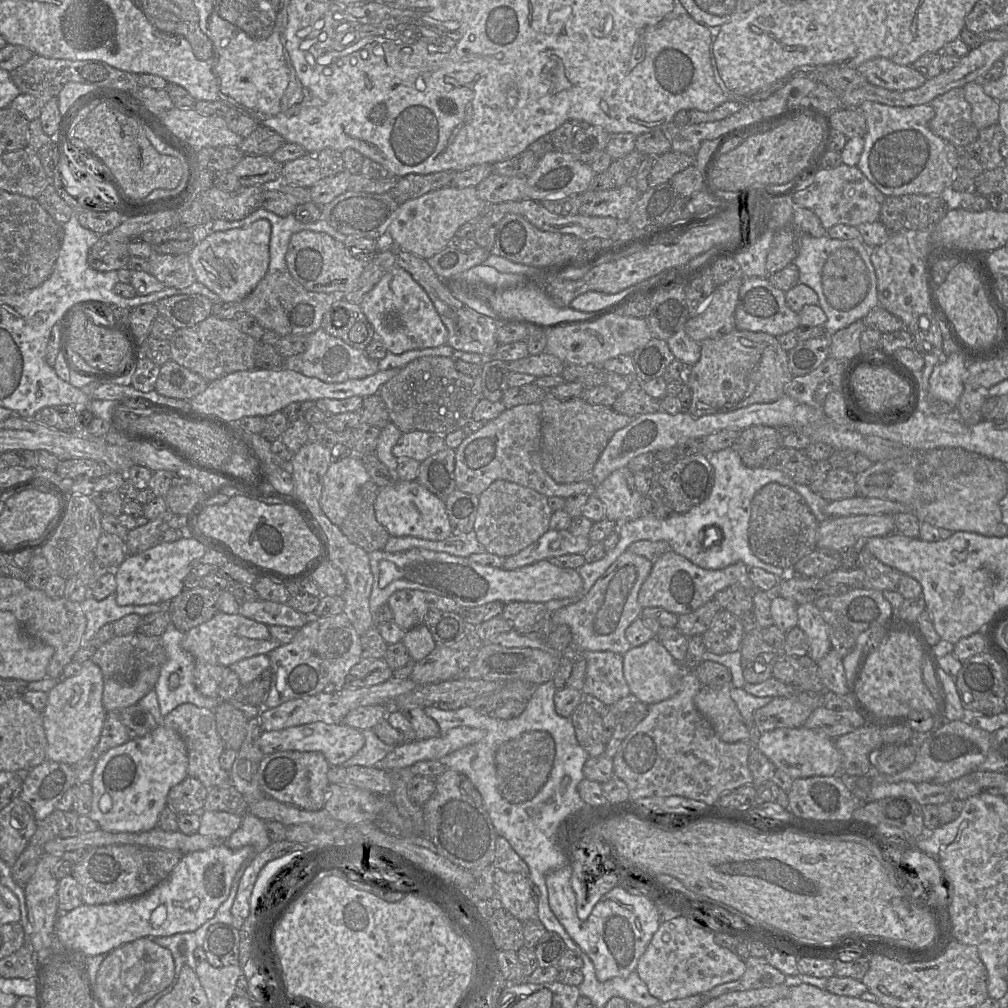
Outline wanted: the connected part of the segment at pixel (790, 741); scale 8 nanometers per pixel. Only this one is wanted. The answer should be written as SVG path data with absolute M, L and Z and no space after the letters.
M804 726L797 728L777 728L761 734L759 749L793 779L811 776L833 776L841 773L842 756L834 740Z

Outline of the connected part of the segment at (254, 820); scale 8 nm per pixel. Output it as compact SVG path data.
M248 812L243 816L240 827L226 840L226 845L230 849L252 846L254 854L257 854L267 848L271 842L265 821Z

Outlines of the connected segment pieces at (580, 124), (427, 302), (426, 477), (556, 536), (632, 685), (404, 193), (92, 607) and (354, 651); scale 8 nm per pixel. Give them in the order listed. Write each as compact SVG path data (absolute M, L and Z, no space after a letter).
M568 120L551 134L555 151L570 154L591 165L605 151L610 133L600 126L580 120Z
M398 265L391 267L364 295L360 307L375 336L394 354L448 344L449 332L428 294L409 272Z
M446 447L420 462L416 481L442 500L456 489L455 450Z
M550 528L523 550L506 557L502 568L514 570L540 560L549 560L552 557L584 554L590 544L589 538L586 536L574 536L568 529L554 530Z
M656 637L646 643L630 647L623 654L623 674L630 693L638 701L650 705L674 696L681 688L683 666L679 664Z
M446 170L430 174L407 174L398 178L389 193L399 204L402 204L430 191L451 185L456 173Z
M116 593L98 601L89 595L81 608L86 617L86 630L81 639L81 646L86 646L100 628L107 623L114 623L129 614L139 614L144 617L151 613L167 611L167 604L128 605L119 606L116 602Z
M344 613L323 618L311 617L290 643L274 649L269 658L272 683L264 701L264 708L267 709L290 700L341 690L351 668L362 659L361 637Z

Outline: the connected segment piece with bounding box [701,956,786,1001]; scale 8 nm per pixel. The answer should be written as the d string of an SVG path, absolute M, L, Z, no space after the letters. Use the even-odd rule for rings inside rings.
M750 956L746 961L746 970L738 980L718 985L703 995L704 1001L711 1000L722 994L772 987L785 982L786 975L768 963L765 957Z

